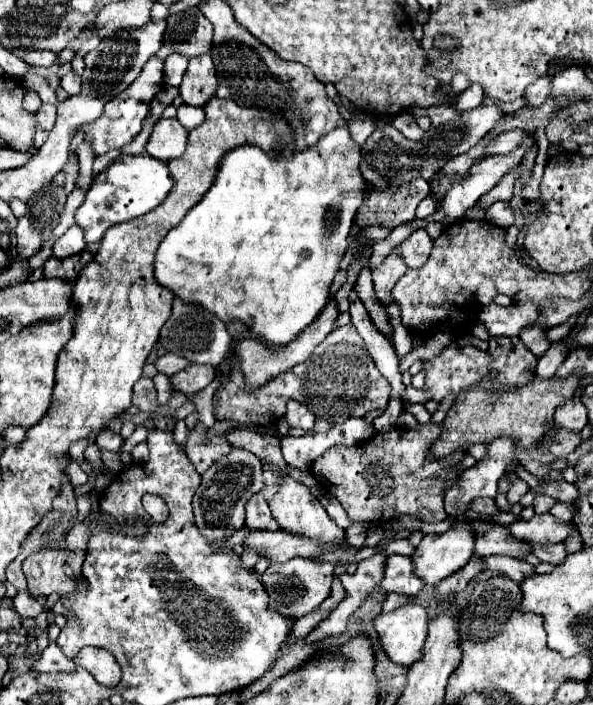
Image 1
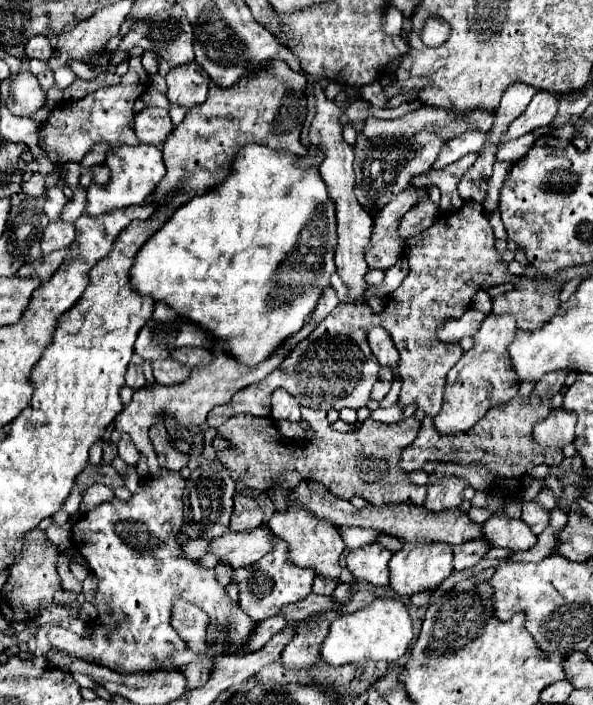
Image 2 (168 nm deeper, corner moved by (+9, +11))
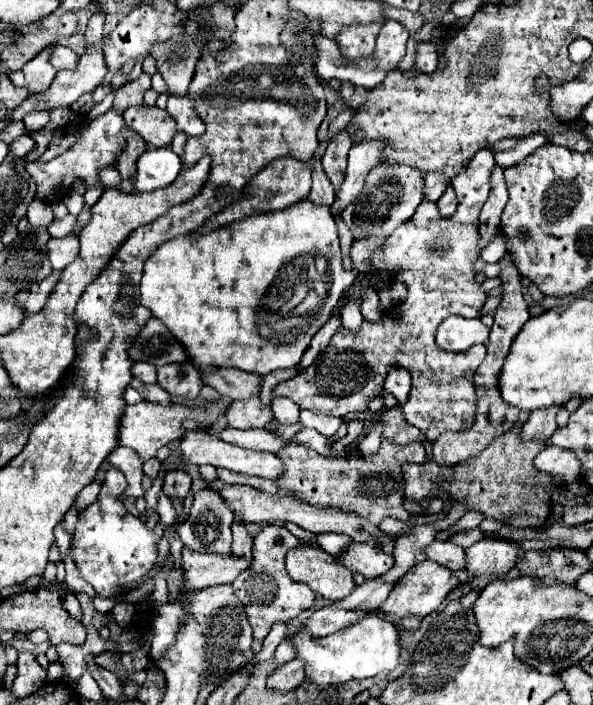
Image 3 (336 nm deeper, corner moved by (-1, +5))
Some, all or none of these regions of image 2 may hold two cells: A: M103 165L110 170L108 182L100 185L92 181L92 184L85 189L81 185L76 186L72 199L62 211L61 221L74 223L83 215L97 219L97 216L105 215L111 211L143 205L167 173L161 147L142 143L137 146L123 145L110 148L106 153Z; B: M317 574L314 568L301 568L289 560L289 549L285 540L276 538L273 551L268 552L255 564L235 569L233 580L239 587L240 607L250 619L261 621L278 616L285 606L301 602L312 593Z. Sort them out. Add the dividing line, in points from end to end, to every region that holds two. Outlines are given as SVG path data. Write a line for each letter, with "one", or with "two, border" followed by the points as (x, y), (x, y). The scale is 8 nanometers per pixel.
A: two, border (85, 189), (85, 200), (82, 205), (83, 214)
B: one

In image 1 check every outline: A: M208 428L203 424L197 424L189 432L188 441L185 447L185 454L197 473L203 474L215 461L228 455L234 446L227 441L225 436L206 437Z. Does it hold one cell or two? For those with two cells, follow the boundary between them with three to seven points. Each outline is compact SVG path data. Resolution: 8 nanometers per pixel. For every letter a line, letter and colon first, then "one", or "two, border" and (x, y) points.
A: one

